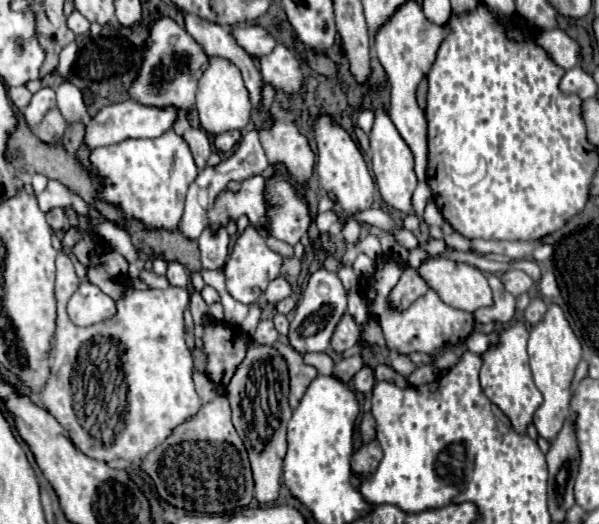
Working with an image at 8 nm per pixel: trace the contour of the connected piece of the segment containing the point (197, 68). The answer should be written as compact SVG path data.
M160 18L150 28L150 40L146 44L144 64L138 74L138 80L128 90L128 96L142 104L178 106L180 112L184 112L186 116L186 112L194 108L196 84L204 68L208 68L208 56L202 52L200 44L196 44L196 40L192 40L192 36L188 36L188 32L180 28L174 20Z

